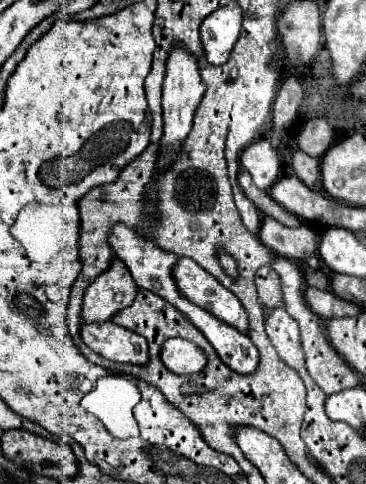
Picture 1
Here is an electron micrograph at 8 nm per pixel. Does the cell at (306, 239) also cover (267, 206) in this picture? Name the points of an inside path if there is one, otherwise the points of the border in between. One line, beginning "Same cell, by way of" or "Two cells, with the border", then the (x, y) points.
Two cells, with the border (263, 216), (271, 216), (280, 224), (283, 224), (284, 226), (289, 226), (290, 228), (300, 227), (304, 222)

